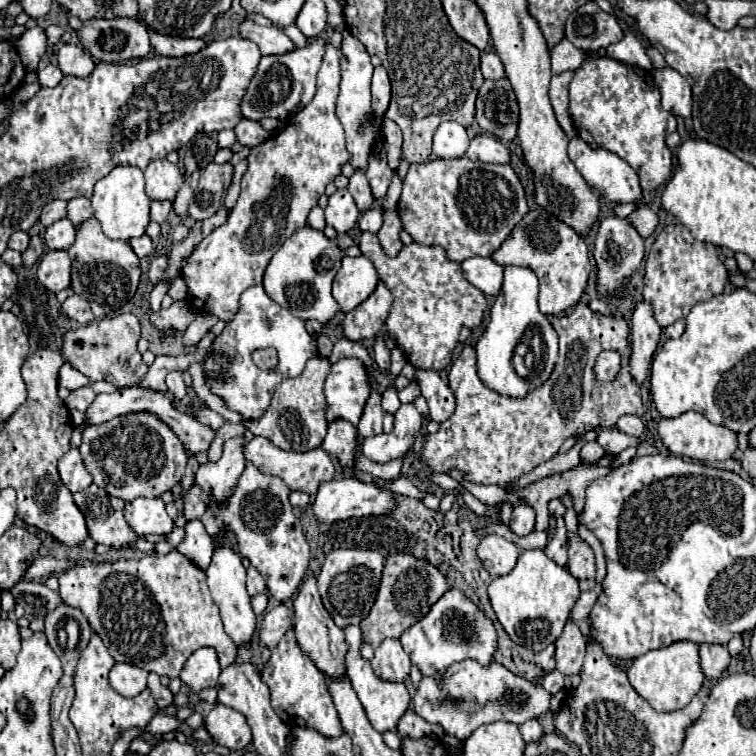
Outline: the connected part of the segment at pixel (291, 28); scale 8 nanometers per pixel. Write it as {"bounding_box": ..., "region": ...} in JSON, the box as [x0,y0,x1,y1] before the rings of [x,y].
{"bounding_box":[283,23,307,47],"region":[[[293,23],[293,25],[287,25],[287,27],[283,27],[283,31],[285,31],[285,35],[297,45],[297,47],[303,47],[305,43],[307,43],[307,37],[301,33],[301,29]]]}

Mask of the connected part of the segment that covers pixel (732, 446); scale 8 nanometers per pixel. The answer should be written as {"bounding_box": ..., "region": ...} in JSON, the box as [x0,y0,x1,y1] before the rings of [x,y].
{"bounding_box":[659,411,737,463],"region":[[[687,411],[687,413],[673,417],[673,419],[661,419],[659,421],[659,435],[661,435],[663,445],[673,455],[683,457],[683,459],[695,459],[701,463],[729,459],[737,449],[737,435],[731,429],[711,423],[709,419],[705,419],[697,411]]]}

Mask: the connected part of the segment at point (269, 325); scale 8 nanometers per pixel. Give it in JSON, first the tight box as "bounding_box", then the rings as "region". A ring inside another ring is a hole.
{"bounding_box":[209,285,317,419],"region":[[[253,285],[243,293],[241,307],[233,321],[229,321],[223,333],[213,341],[209,353],[225,351],[231,357],[231,363],[221,359],[221,367],[227,371],[227,379],[209,379],[209,387],[219,395],[225,405],[247,419],[259,419],[273,397],[273,391],[285,377],[297,377],[305,369],[305,363],[317,355],[317,341],[305,329],[305,321],[291,315],[285,307],[277,305],[263,289],[263,285]],[[273,347],[279,355],[279,367],[275,371],[261,371],[255,367],[251,355],[255,349]]]}

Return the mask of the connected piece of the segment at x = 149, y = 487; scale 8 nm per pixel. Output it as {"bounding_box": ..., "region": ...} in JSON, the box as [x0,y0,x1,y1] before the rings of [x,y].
{"bounding_box":[79,411,187,503],"region":[[[149,411],[127,413],[121,417],[115,417],[113,421],[87,427],[83,431],[83,443],[81,443],[79,451],[81,451],[87,471],[93,477],[93,483],[97,487],[105,489],[111,497],[119,497],[127,503],[137,497],[159,497],[161,493],[169,491],[175,483],[181,481],[183,471],[185,471],[185,463],[187,463],[187,453],[185,453],[183,443],[157,415],[153,415]]]}

